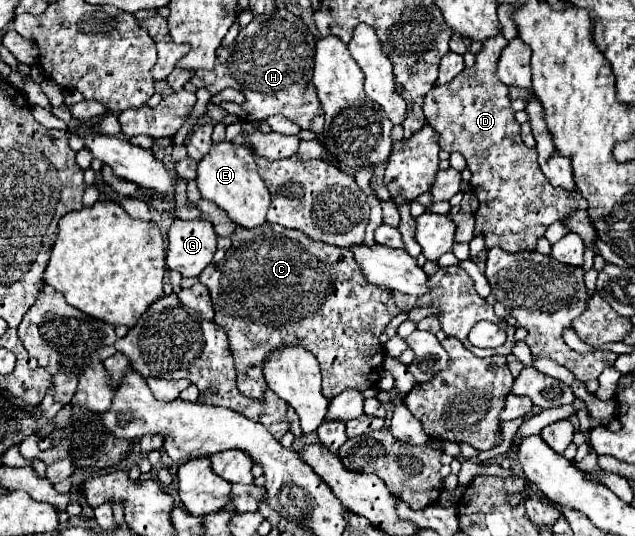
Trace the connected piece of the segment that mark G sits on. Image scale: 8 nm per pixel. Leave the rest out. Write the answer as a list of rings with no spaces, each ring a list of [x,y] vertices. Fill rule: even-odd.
[[[203,219],[193,221],[173,221],[169,227],[169,247],[167,247],[167,269],[179,271],[181,277],[199,277],[201,271],[213,261],[217,249],[217,235],[213,233],[213,225]]]

